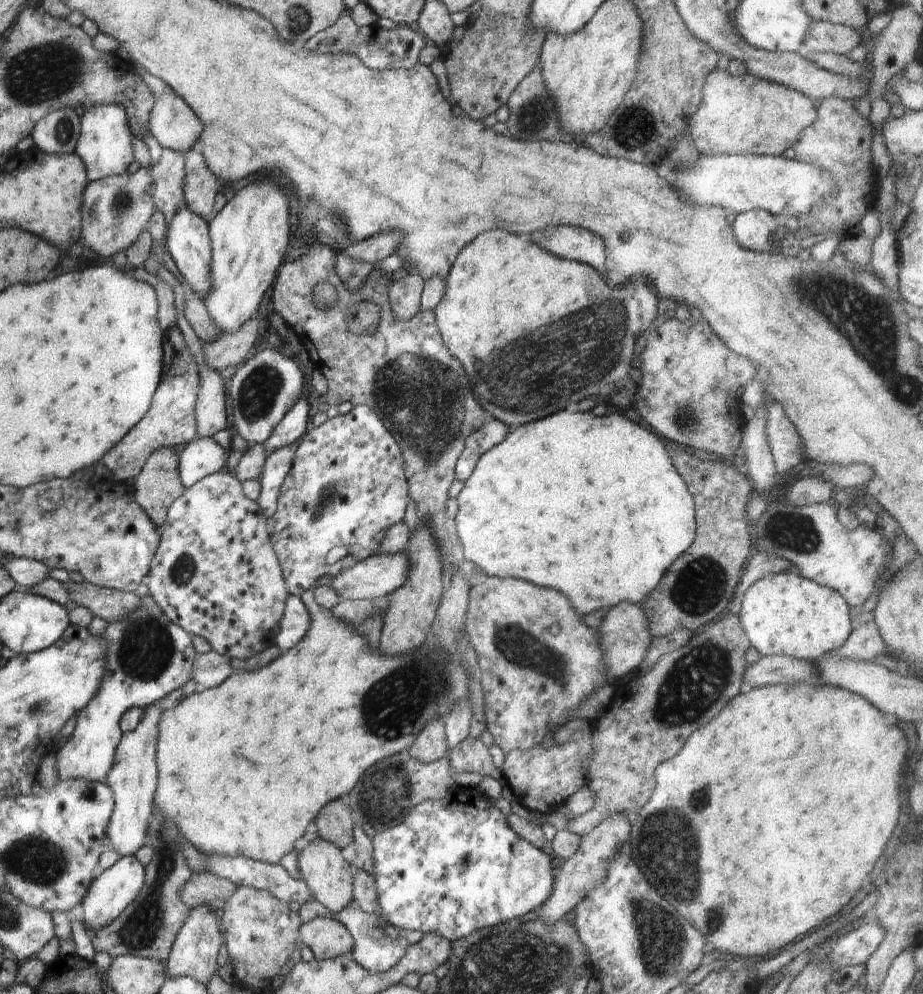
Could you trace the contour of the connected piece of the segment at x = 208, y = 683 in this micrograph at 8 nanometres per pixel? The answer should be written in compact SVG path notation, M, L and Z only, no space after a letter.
M212 650L208 654L196 653L194 656L194 682L200 689L220 686L224 680L232 676L234 670L227 655L218 654Z

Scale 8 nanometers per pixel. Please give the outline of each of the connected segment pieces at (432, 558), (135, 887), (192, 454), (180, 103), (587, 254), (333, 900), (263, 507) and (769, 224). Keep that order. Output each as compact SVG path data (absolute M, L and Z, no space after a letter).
M420 523L409 538L406 558L410 562L410 574L406 576L406 582L398 590L389 594L390 600L388 600L386 614L383 616L380 652L386 658L406 654L414 650L418 644L422 644L424 636L429 635L430 626L436 618L436 610L445 589L440 550L438 550L438 542L434 542L434 534L430 534L430 530L426 530L426 526Z
M135 855L117 857L116 863L103 871L100 871L98 880L89 886L88 892L81 902L84 910L84 918L81 924L90 935L99 928L108 926L115 918L118 918L126 906L128 906L142 890L146 880L146 869Z
M199 437L179 454L179 476L187 489L198 480L226 469L229 449L218 445L212 437Z
M146 74L144 78L154 92L156 104L154 104L153 116L150 117L149 133L164 149L170 149L181 153L199 147L200 120L194 116L194 112L186 106L184 100L180 100L162 80Z
M554 226L546 232L534 234L532 240L556 256L566 256L568 260L580 260L590 266L594 266L602 278L606 278L606 266L604 266L604 242L598 238L598 234L592 234L590 230L577 226Z
M318 838L316 842L304 843L300 847L297 858L297 866L302 875L302 880L307 883L310 894L326 910L332 914L338 914L351 904L354 890L354 869L342 856L341 849L332 842Z
M296 440L293 444L288 444L288 446L279 448L276 451L269 452L268 458L266 458L262 476L259 478L262 490L257 502L258 506L260 506L260 512L269 521L276 512L280 486L282 486L284 478L288 476L290 468L292 468L292 458L296 454L298 444L300 444L300 440Z
M764 209L740 213L734 222L734 234L742 248L760 250L764 253L776 252L779 245L770 243L778 224L773 214Z

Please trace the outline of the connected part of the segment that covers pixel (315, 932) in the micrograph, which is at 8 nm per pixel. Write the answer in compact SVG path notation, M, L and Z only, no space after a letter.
M329 916L302 923L299 938L319 961L350 955L354 944L349 930Z

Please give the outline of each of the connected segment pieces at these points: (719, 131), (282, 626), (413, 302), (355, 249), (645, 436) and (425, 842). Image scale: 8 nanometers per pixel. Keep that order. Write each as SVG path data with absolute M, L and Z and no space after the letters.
M716 68L706 76L706 82L702 86L702 104L692 114L686 133L690 142L702 154L728 154L728 152L732 154L782 154L802 130L815 122L816 105L817 103L809 96L796 92L788 86L762 80L747 72L734 76L727 69Z
M290 595L284 606L284 616L274 632L274 644L281 652L294 648L310 628L310 612L300 597Z
M410 268L404 278L392 281L389 290L390 310L398 320L410 320L421 310L424 283L422 276Z
M386 232L386 234L378 234L378 236L368 237L355 241L350 244L346 250L343 250L346 256L350 258L362 258L364 262L368 261L373 267L378 266L384 258L392 256L398 250L398 242L402 240L400 232Z
M562 410L562 412L556 412L556 414L552 414L552 416L542 418L542 420L538 420L538 422L528 422L528 424L520 426L518 430L509 431L506 438L504 438L498 446L494 446L494 448L491 448L480 455L470 478L464 481L464 487L458 494L458 512L455 517L457 533L455 537L462 543L465 560L474 562L474 564L478 566L478 569L480 568L481 574L485 573L488 577L517 578L525 580L526 582L531 582L536 586L542 586L542 588L546 587L552 590L558 590L558 592L562 592L562 594L566 594L566 596L570 598L570 601L576 606L576 610L578 610L578 613L582 616L590 612L596 612L596 610L600 610L600 608L608 609L608 607L614 606L620 602L638 604L638 602L644 601L653 593L656 586L660 584L660 580L664 576L664 572L668 570L668 566L670 566L680 554L684 554L684 552L692 546L692 542L694 542L694 538L696 538L697 528L693 496L690 494L688 488L686 488L684 480L680 478L680 474L676 472L676 468L672 466L672 460L666 456L667 450L664 446L663 439L657 433L650 432L650 430L642 428L640 424L634 424L633 421L624 417L622 414L615 412L608 412L604 416L592 416L592 414L566 412L566 410Z
M453 785L446 798L419 802L402 824L379 831L372 838L374 884L378 892L380 915L386 922L422 934L440 934L457 941L474 930L496 926L542 908L554 892L552 855L520 838L495 803L478 787Z

